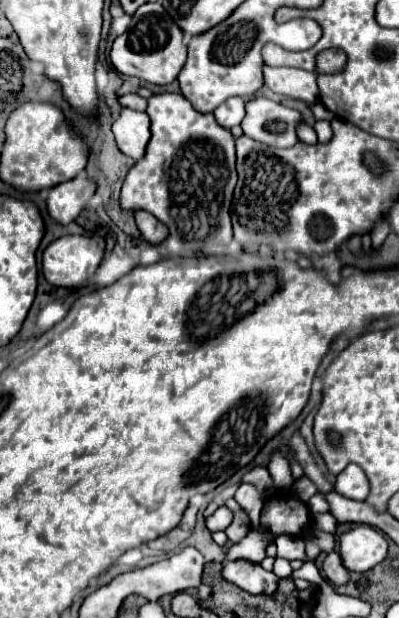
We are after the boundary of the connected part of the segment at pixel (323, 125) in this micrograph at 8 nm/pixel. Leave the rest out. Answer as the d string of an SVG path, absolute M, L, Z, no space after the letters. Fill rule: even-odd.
M319 120L319 122L315 124L315 132L317 132L319 142L329 142L329 140L331 140L331 136L333 136L331 124L329 124L329 122L325 122L325 120Z

